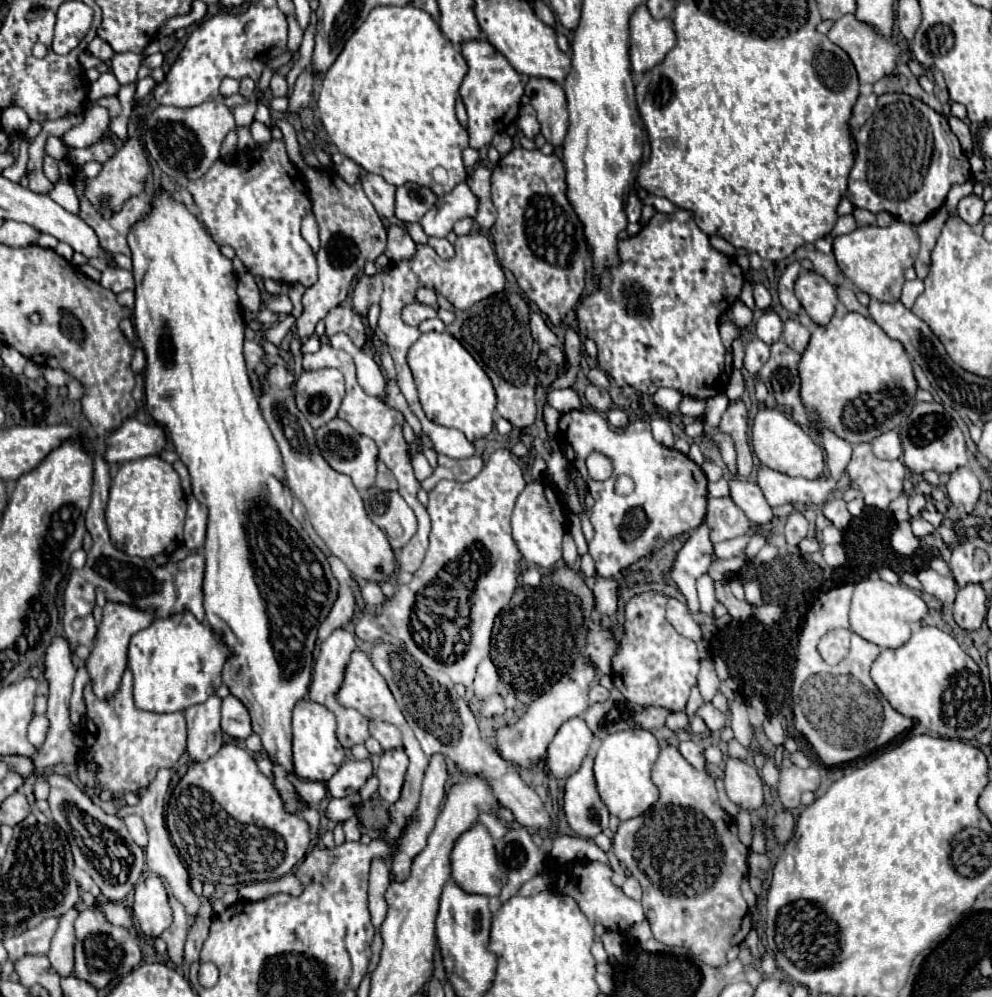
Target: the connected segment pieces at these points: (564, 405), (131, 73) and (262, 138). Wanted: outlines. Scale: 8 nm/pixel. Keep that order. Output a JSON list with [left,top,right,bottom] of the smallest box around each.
[[547,388,583,412],[111,52,141,84],[249,120,271,148]]

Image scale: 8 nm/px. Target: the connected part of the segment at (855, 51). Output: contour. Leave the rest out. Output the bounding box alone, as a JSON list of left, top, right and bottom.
[827,14,899,84]

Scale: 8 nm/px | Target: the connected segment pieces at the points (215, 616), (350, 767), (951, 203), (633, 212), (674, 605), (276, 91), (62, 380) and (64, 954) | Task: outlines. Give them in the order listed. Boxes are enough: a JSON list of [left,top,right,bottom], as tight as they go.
[[127,188,337,814],[327,758,373,796],[945,180,973,216],[625,194,643,222],[667,598,701,642],[269,74,287,96],[43,368,73,386],[47,908,77,976]]

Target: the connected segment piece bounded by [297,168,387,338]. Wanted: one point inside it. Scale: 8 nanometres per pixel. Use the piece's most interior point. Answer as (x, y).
(351, 232)

